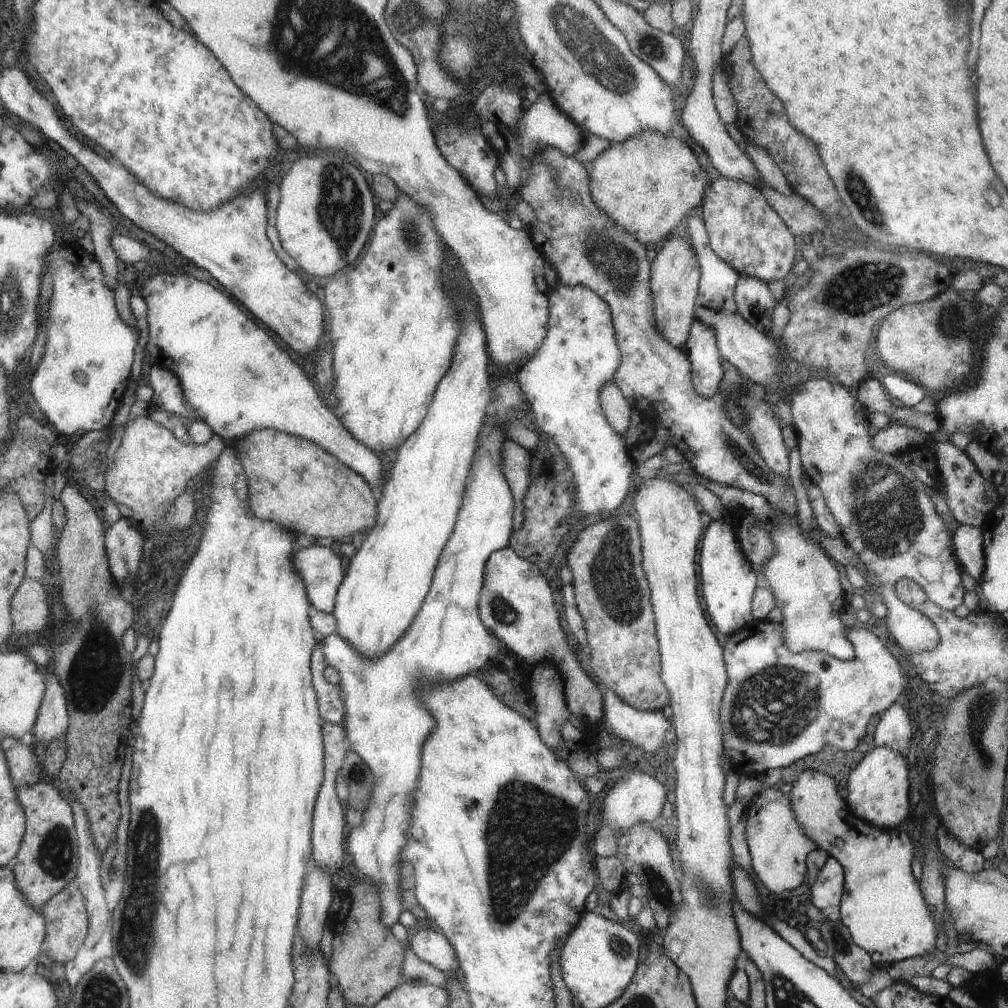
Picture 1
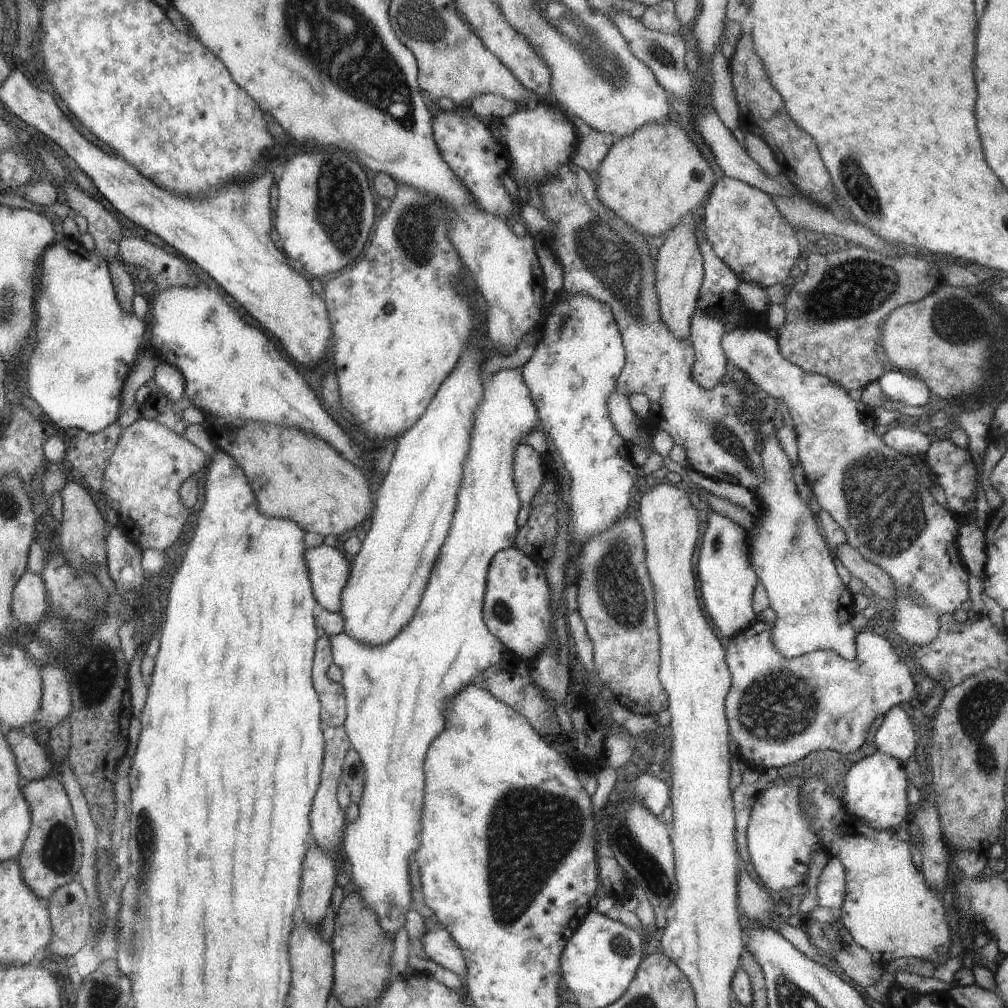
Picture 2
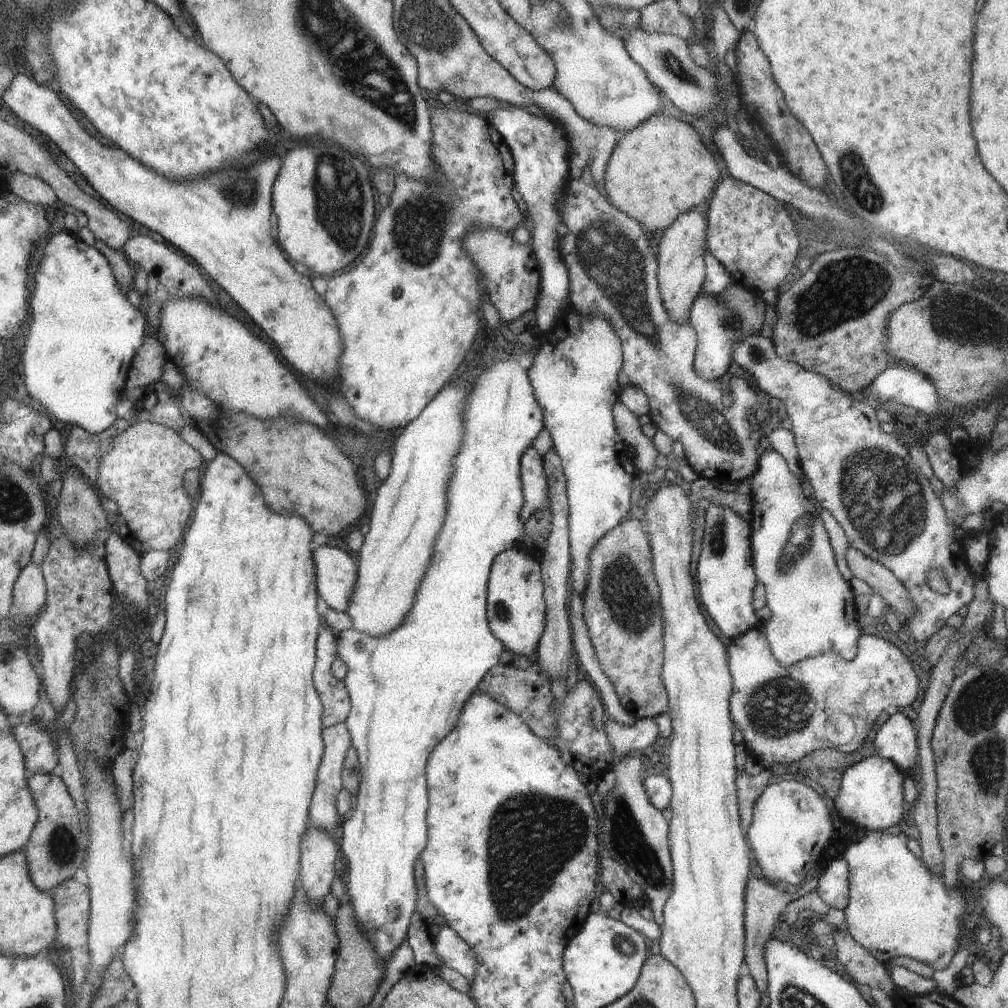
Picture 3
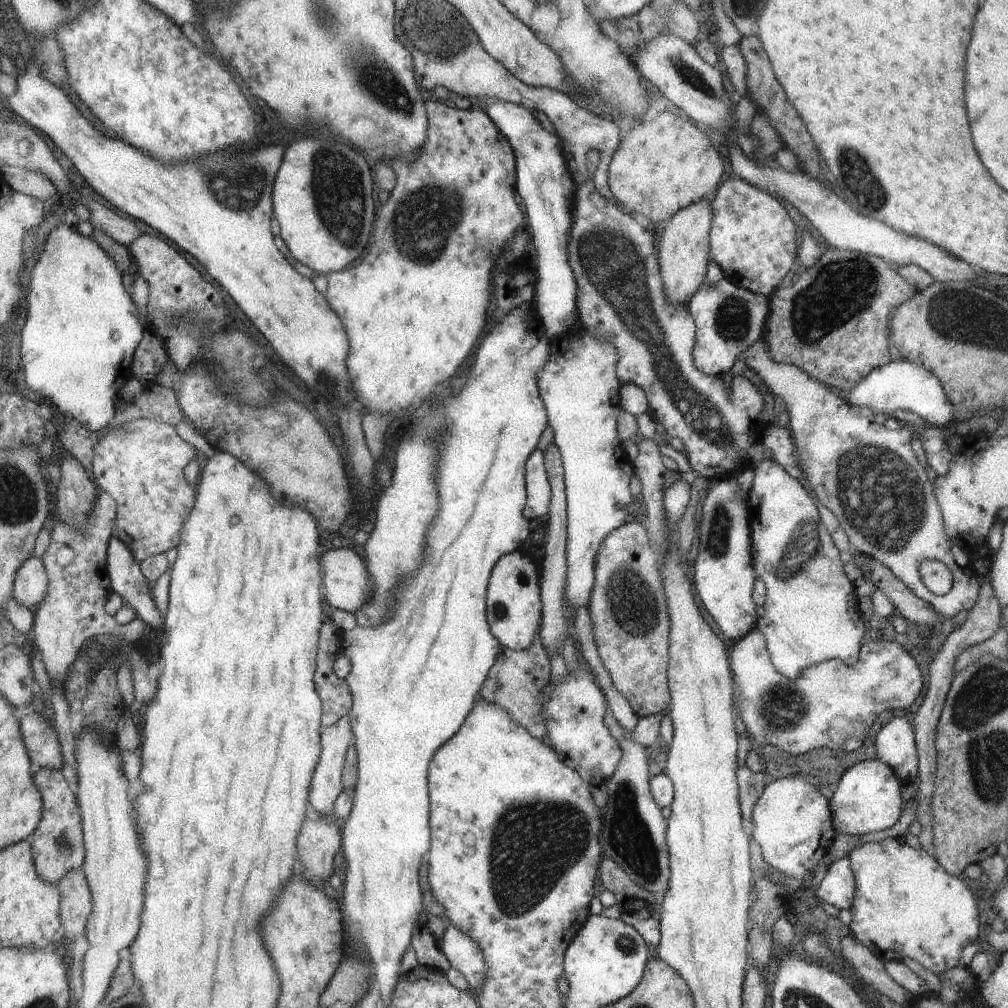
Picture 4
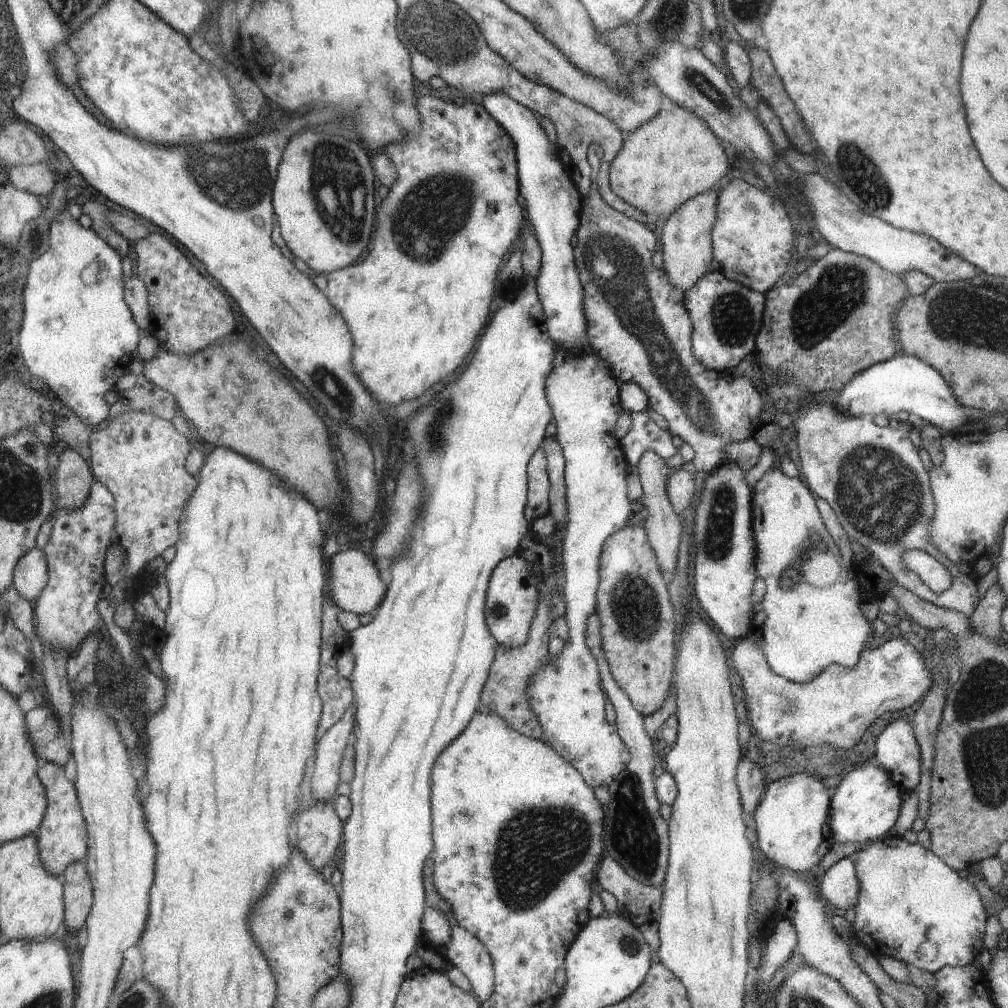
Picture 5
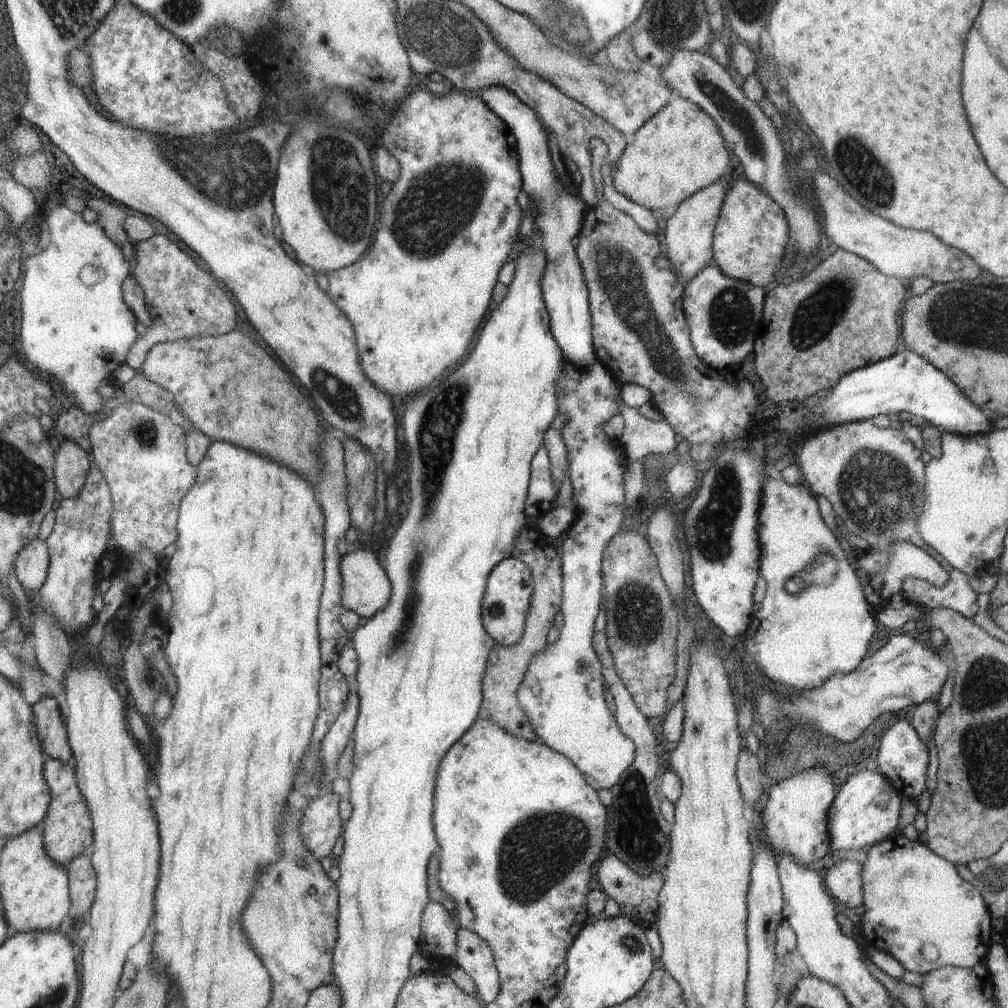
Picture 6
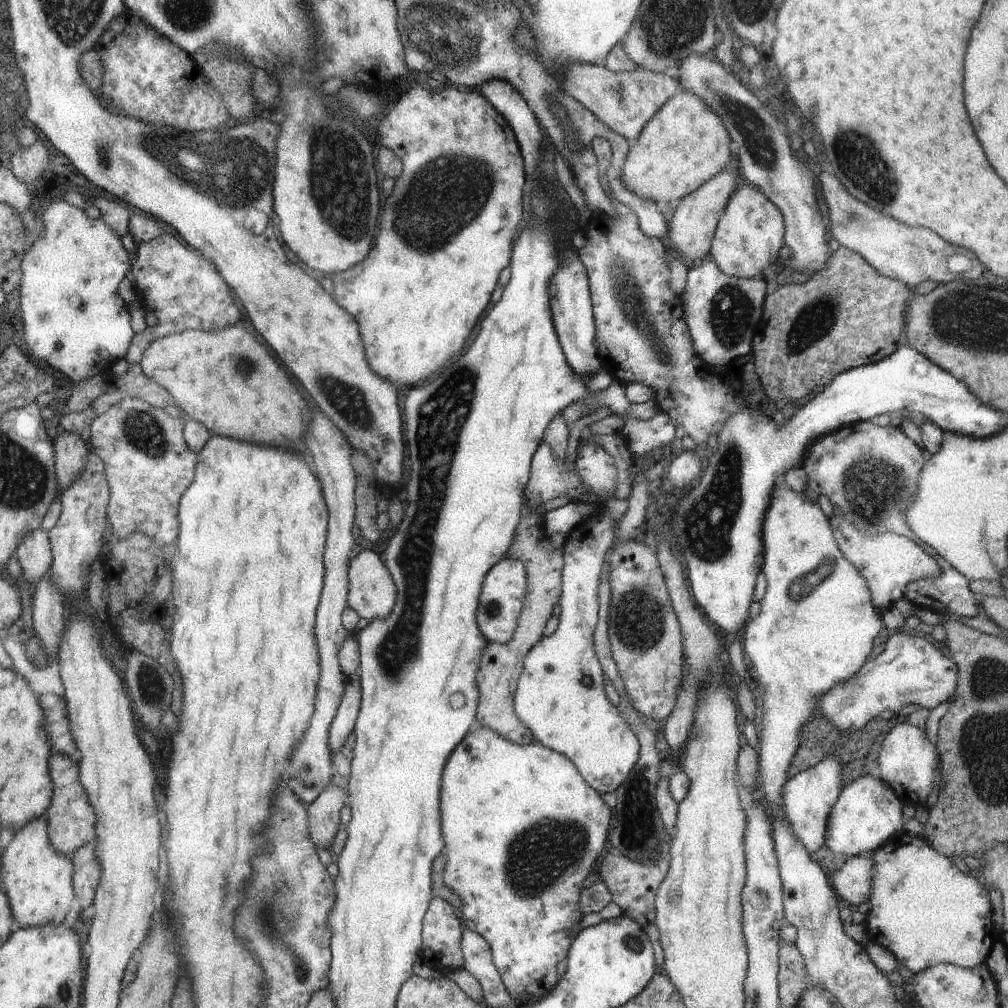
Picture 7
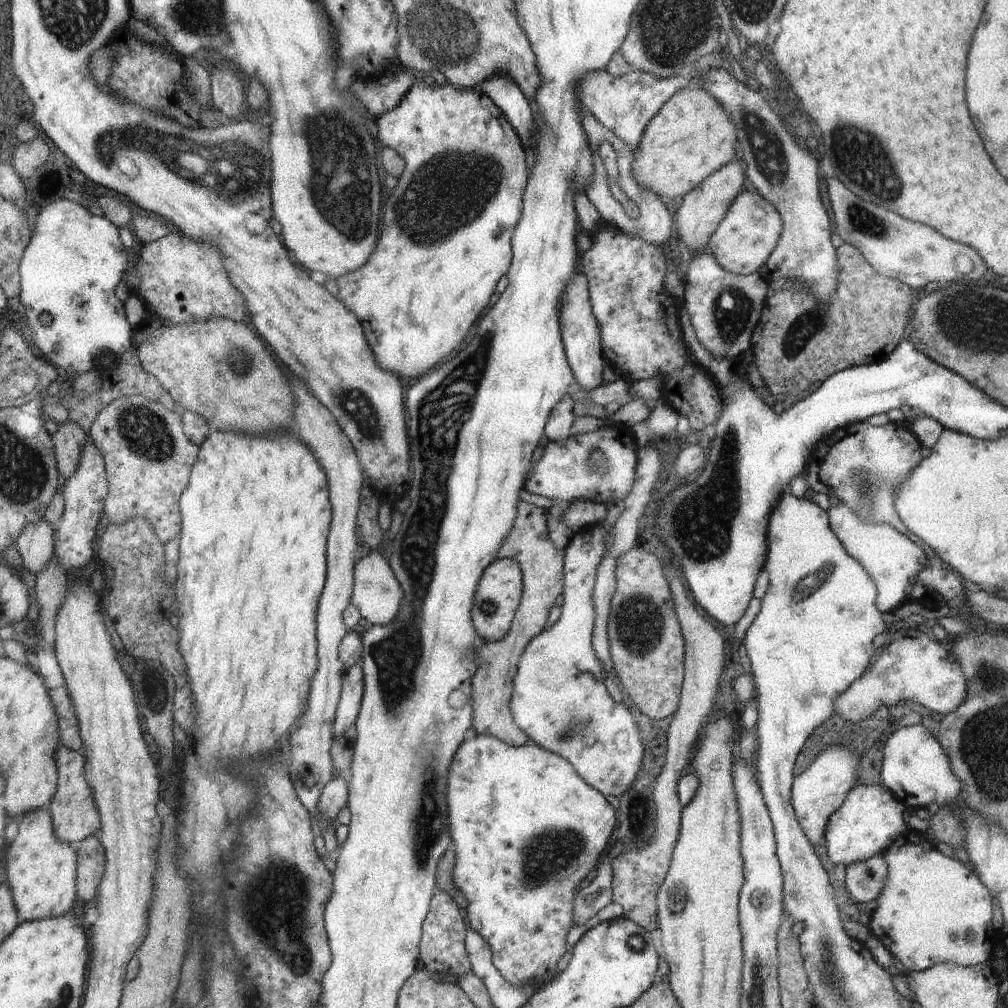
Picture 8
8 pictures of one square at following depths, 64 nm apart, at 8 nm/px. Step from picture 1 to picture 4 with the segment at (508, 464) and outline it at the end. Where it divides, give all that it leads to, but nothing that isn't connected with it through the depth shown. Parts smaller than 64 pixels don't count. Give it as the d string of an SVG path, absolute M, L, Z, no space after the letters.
M536 448L525 464L524 480L526 480L526 506L524 507L524 518L546 518L550 501L551 488L544 468L544 455Z

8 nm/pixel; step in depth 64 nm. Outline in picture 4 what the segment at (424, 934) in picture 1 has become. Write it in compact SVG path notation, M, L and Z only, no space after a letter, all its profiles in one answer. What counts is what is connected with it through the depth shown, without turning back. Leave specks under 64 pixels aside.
M449 925L442 936L442 940L436 941L440 952L444 954L452 969L457 970L466 978L473 993L482 990L482 984L486 980L486 962L482 956L482 950L476 946L472 938L456 930Z

